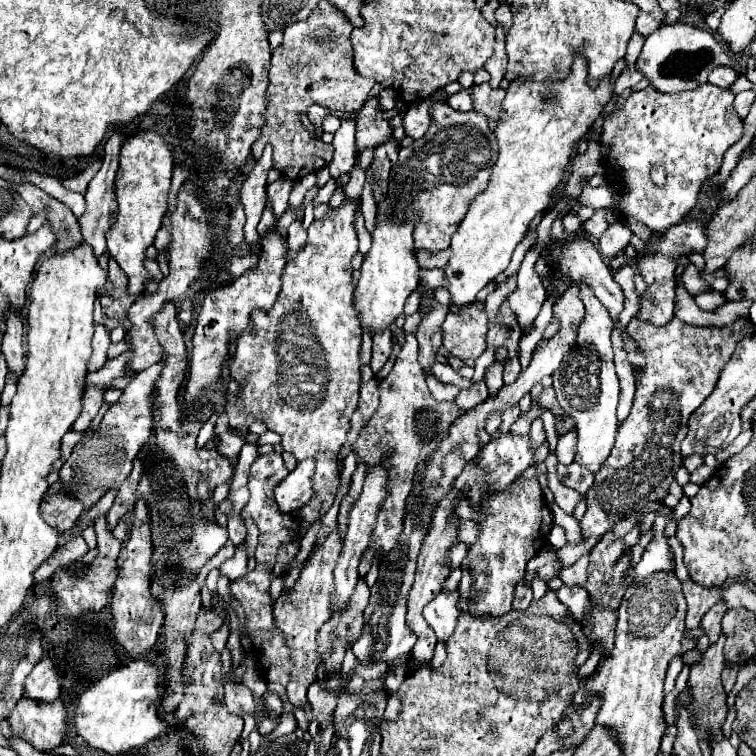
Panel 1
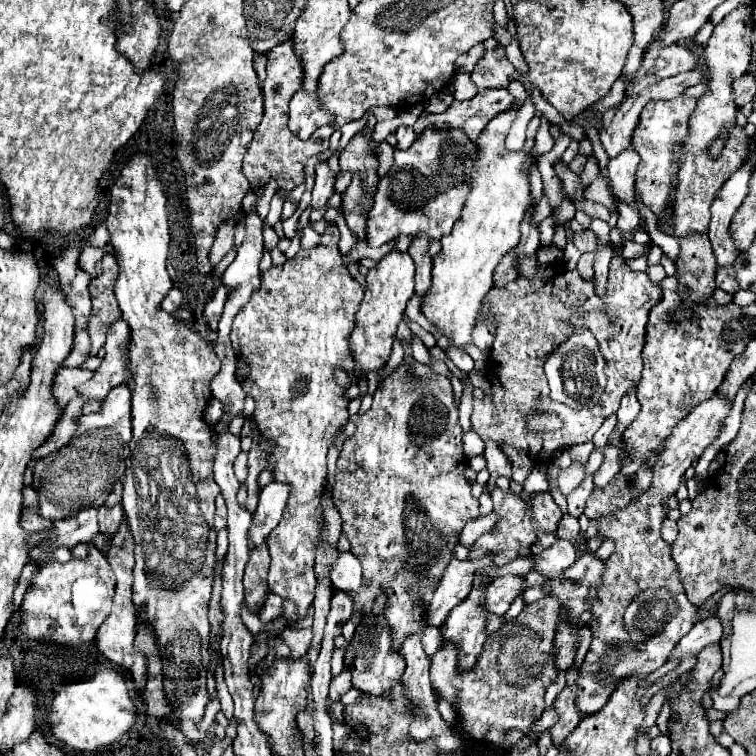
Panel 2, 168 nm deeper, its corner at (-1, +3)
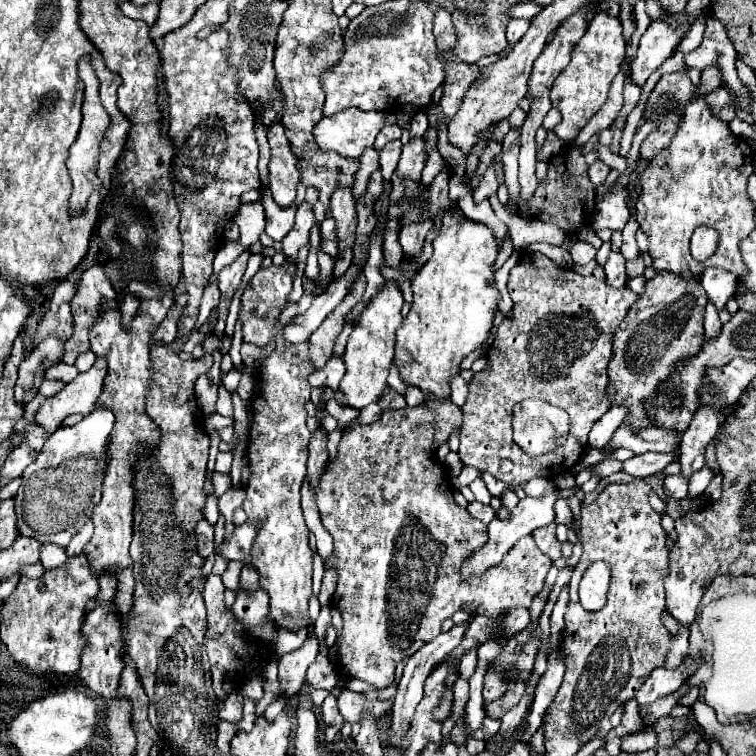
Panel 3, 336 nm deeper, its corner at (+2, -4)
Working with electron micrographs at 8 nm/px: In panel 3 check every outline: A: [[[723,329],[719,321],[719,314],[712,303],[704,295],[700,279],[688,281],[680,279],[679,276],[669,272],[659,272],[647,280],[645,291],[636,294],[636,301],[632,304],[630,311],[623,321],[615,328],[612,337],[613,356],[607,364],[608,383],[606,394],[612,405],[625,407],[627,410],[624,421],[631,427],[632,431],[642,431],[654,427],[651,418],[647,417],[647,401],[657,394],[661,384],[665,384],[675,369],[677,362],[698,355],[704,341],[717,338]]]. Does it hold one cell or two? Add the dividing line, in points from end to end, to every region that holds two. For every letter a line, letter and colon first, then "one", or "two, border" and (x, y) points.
A: two, border (707, 302), (702, 323), (704, 340)

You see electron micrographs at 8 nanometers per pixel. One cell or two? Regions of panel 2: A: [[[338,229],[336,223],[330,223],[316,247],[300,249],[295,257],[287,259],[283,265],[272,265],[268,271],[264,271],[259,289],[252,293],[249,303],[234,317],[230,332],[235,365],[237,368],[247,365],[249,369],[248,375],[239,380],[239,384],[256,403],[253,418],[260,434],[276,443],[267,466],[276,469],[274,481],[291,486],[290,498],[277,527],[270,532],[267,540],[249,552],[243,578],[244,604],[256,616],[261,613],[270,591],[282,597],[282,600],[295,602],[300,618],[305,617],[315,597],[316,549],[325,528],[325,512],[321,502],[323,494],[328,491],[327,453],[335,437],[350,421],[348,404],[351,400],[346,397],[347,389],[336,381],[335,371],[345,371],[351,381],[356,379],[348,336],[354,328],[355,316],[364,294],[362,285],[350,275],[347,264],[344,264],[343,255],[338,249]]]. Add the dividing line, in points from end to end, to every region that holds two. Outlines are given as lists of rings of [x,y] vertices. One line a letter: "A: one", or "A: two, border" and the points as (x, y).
A: two, border (267, 540), (270, 561), (266, 582), (269, 591)

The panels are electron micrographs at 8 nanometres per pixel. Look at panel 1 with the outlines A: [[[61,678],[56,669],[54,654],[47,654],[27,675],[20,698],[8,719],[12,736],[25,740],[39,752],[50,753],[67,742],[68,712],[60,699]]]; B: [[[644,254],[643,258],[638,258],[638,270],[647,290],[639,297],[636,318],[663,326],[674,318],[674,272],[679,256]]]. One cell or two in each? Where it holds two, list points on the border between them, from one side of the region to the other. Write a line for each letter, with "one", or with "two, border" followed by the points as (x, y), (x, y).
A: two, border (22, 697), (28, 697), (45, 703), (57, 698), (59, 699)
B: one

